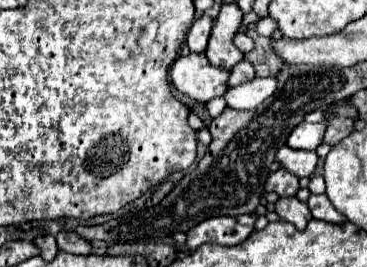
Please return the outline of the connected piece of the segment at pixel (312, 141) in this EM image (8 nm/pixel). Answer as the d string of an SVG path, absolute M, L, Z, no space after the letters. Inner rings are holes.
M302 121L288 137L288 147L300 151L314 151L324 137L324 121L320 123L306 123Z

